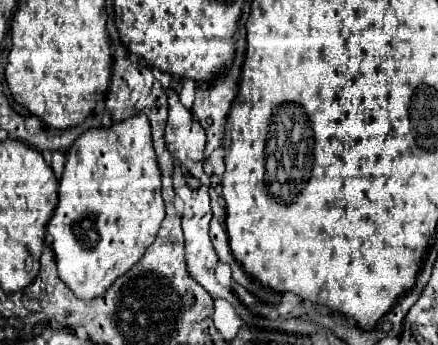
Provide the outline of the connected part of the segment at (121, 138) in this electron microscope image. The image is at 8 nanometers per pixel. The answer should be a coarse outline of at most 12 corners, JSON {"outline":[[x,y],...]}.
{"outline":[[143,112],[85,130],[47,224],[93,300],[155,242],[161,172]]}

